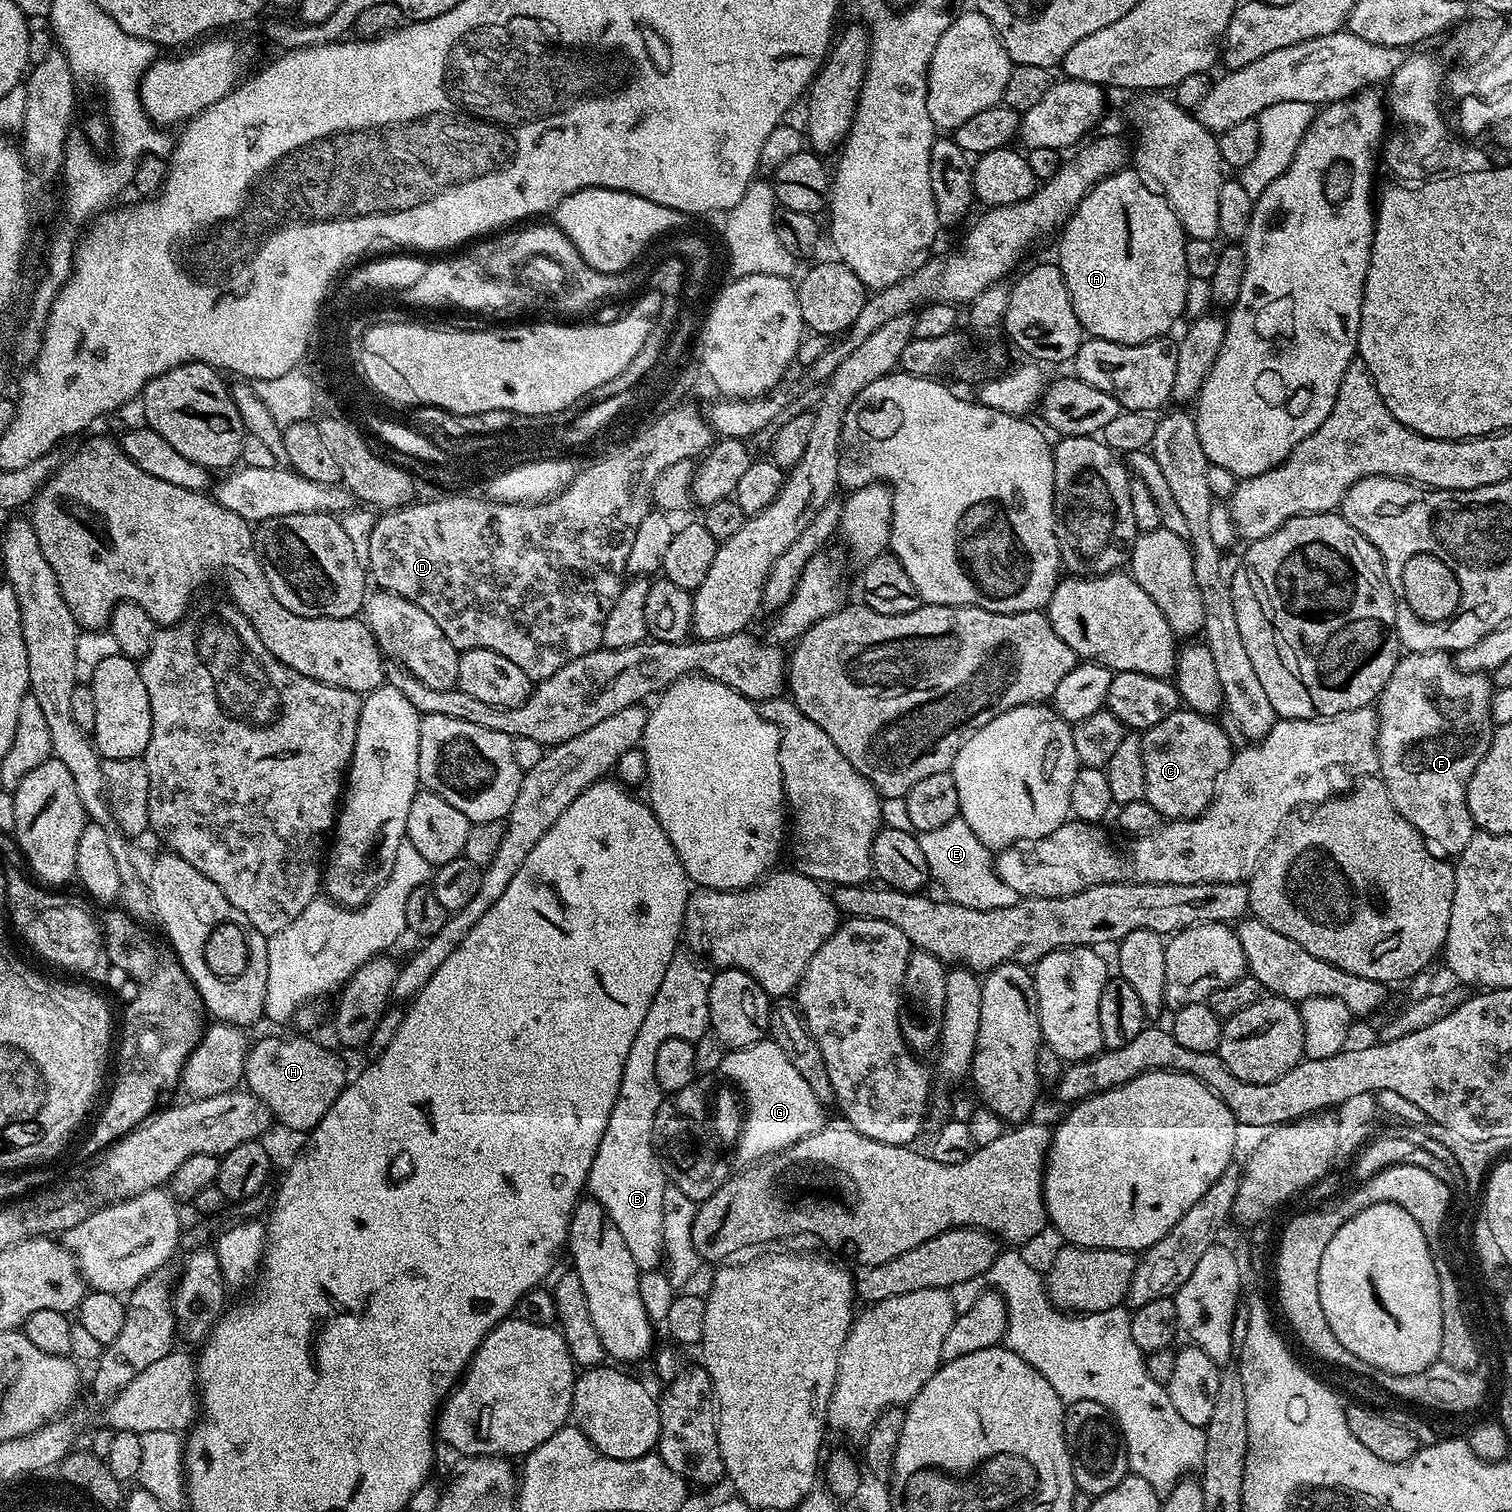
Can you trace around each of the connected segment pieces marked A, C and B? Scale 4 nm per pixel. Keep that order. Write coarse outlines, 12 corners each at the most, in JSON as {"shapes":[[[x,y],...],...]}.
{"shapes":[[[1139,171],[1099,180],[1059,233],[1089,337],[1167,337],[1186,233]],[[1181,707],[1143,729],[1144,799],[1161,818],[1208,808],[1232,740]],[[677,950],[626,1054],[587,1191],[641,1270],[665,1263],[652,1145],[666,1038],[709,1031],[713,969]]]}

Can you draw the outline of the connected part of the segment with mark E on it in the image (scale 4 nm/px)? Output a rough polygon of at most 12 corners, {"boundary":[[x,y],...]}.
{"boundary":[[960,817],[919,833],[929,875],[953,904],[1021,900]]}

